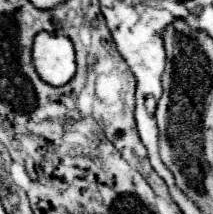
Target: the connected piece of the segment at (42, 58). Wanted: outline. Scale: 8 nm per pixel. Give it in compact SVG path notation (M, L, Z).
M38 33L32 47L34 67L42 81L52 87L66 85L76 73L74 45L60 33Z

